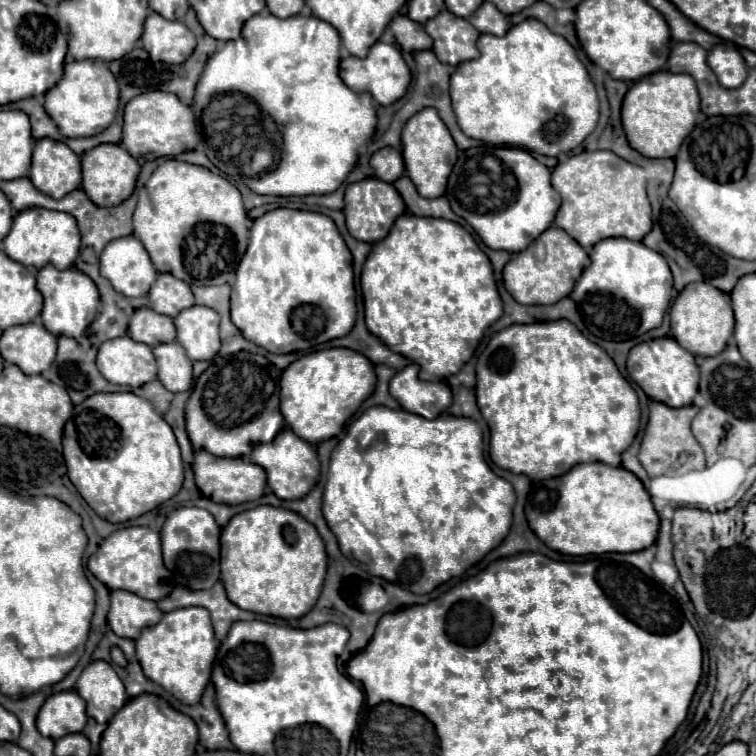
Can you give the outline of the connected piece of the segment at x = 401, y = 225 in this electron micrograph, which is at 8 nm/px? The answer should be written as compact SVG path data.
M402 214L390 234L368 254L360 284L370 332L376 334L390 350L416 362L420 366L422 380L442 380L458 374L478 348L484 330L502 316L502 298L498 294L488 256L464 226L444 218Z

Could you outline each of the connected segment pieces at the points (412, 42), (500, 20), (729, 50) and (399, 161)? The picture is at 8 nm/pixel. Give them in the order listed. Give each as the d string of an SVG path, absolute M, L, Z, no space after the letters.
M396 16L390 24L390 30L404 52L418 52L432 48L432 38L424 32L422 24L416 24L406 16Z
M484 2L470 18L468 22L484 34L494 34L494 36L504 36L510 28L508 16L504 16L492 2Z
M730 42L718 44L716 48L710 50L708 66L716 72L724 88L738 88L748 76L748 68L746 68L742 54Z
M396 148L378 150L372 156L370 166L374 168L376 176L384 182L396 182L404 174L404 158L402 158L402 152Z

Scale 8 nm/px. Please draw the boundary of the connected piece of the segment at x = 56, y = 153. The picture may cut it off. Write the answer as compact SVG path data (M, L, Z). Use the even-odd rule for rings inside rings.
M38 140L32 154L30 180L40 192L62 198L80 186L80 156L62 142Z

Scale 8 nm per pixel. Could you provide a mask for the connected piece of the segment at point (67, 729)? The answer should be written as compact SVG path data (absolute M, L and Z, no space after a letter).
M66 690L50 696L44 702L42 710L38 712L36 726L42 736L56 740L72 732L82 732L86 720L88 716L86 716L84 700L80 700L78 692Z

